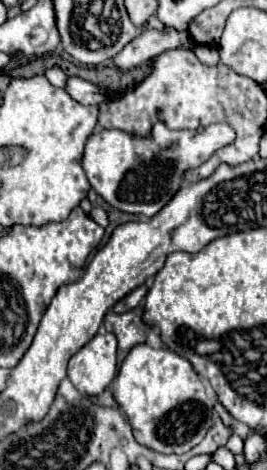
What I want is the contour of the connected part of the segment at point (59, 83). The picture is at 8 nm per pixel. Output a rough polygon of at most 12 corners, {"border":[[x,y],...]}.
{"border":[[49,68],[45,72],[55,88],[65,86],[67,76],[61,68]]}

